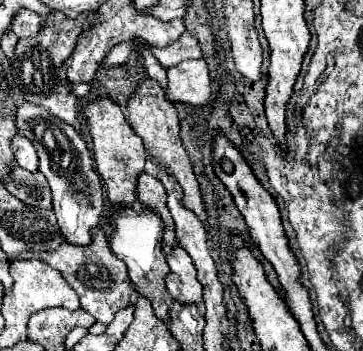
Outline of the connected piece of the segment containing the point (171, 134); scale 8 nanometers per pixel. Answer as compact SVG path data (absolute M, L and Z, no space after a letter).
M151 77L141 79L137 91L133 95L129 95L127 121L131 123L135 133L143 139L145 149L147 149L149 157L153 159L153 163L167 165L171 169L171 173L177 177L179 185L183 187L183 205L187 205L191 211L195 211L195 215L201 221L207 221L207 213L203 209L203 197L201 197L201 191L199 191L199 183L197 183L197 177L193 175L191 159L187 157L187 153L183 149L183 143L181 143L181 137L179 137L177 111L175 111L173 103L165 99L163 87L155 79L151 79Z

